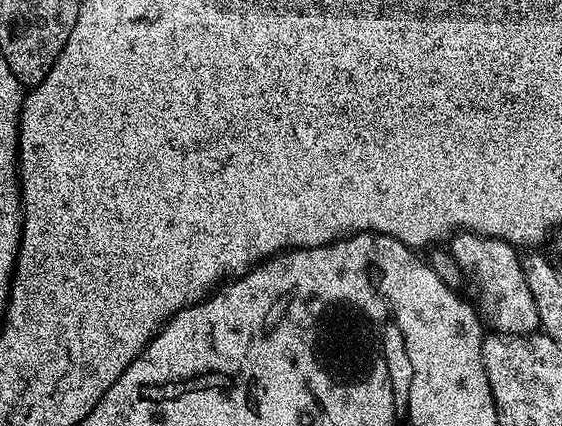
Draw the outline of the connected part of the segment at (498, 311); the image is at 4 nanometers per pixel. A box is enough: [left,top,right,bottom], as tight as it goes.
[449,231,540,335]

